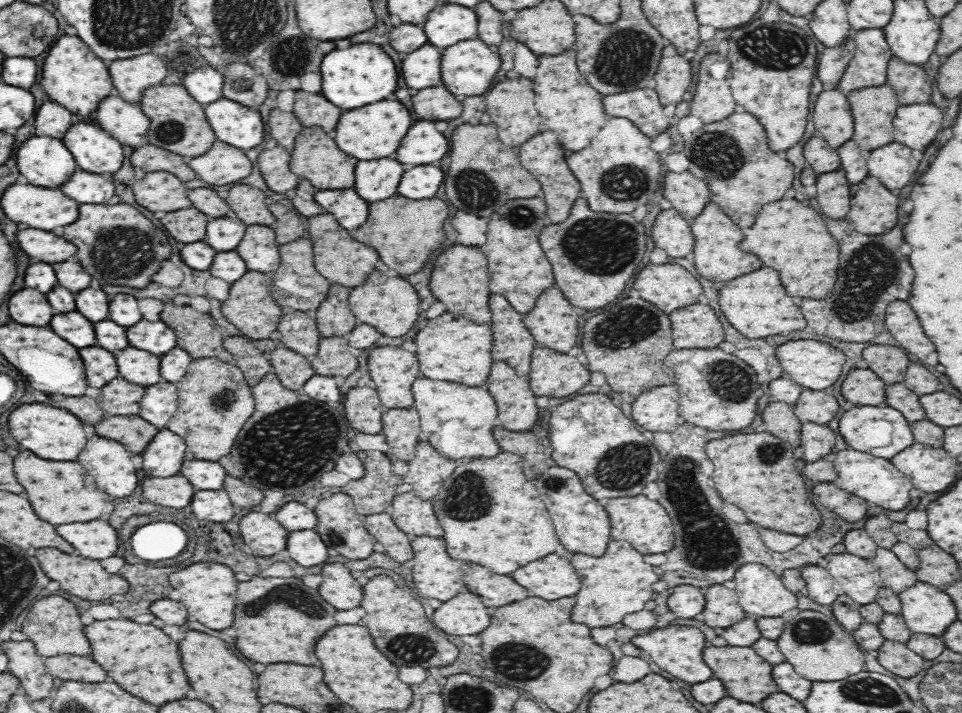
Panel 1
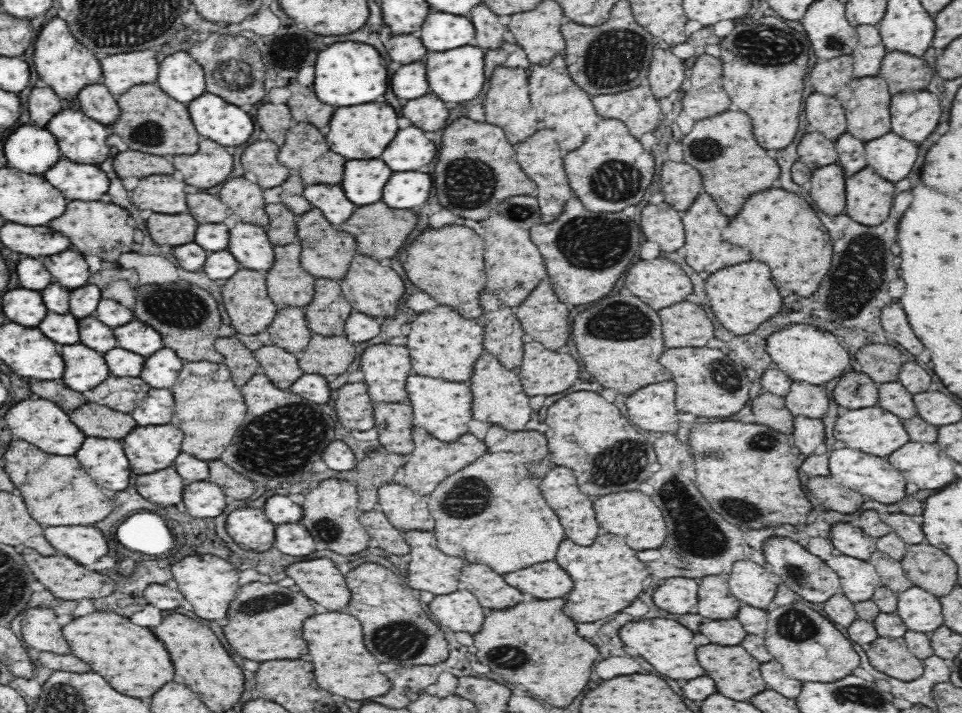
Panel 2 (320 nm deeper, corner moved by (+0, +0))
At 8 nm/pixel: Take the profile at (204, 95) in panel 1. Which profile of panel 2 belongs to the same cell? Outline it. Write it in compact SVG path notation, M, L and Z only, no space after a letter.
M183 51L170 54L159 63L155 82L170 98L184 104L205 92L203 68Z

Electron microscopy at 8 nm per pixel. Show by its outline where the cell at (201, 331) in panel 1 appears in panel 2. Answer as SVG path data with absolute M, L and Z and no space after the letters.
M185 279L164 284L143 284L134 289L134 308L131 309L136 320L152 326L162 334L164 346L174 350L176 355L187 361L210 361L224 363L224 355L215 349L218 338L216 330L222 326L218 303L210 291L196 286Z

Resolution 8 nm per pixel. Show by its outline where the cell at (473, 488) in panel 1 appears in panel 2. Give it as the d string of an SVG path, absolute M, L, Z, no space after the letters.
M484 453L476 462L442 480L427 495L427 501L435 521L433 534L439 550L449 556L458 556L462 560L466 558L474 564L486 564L498 574L508 574L538 562L554 560L556 550L564 540L564 530L558 522L558 516L544 502L540 488L534 484L530 472L516 453Z

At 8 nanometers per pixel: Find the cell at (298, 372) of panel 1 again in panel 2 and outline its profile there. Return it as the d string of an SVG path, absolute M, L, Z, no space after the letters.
M276 345L262 346L253 351L253 355L261 368L260 372L285 391L304 373L296 360L297 356Z

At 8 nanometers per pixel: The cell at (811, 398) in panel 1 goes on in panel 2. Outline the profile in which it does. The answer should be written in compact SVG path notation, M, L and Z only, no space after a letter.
M793 381L786 396L783 396L786 407L793 416L818 418L828 410L828 394L823 385L810 384L804 381Z

